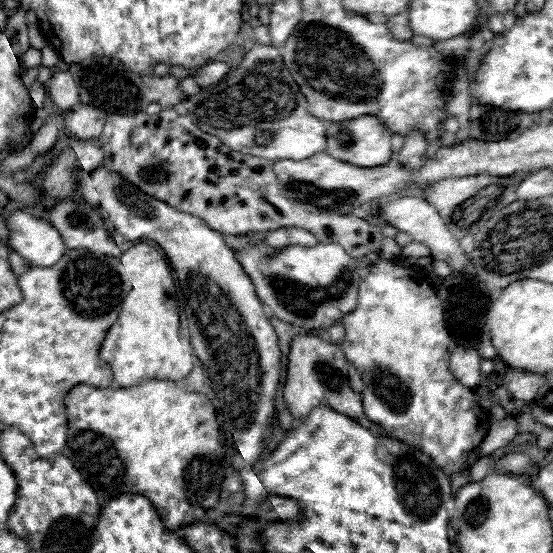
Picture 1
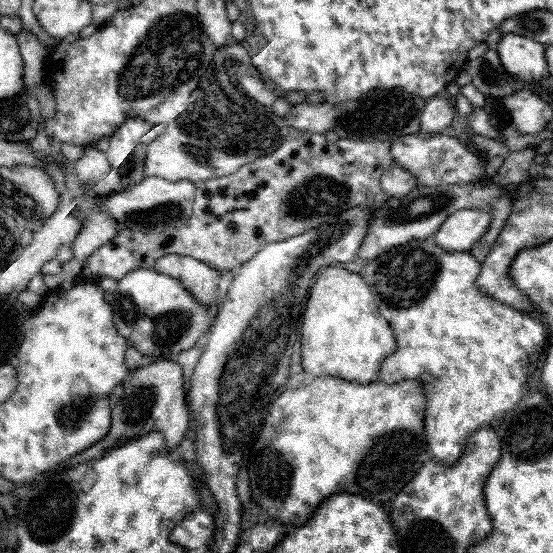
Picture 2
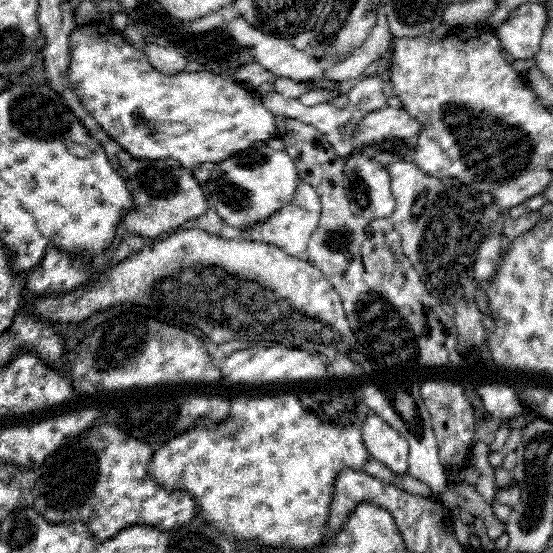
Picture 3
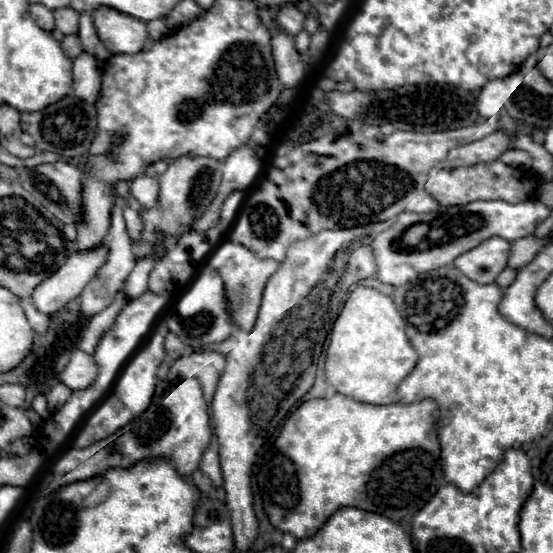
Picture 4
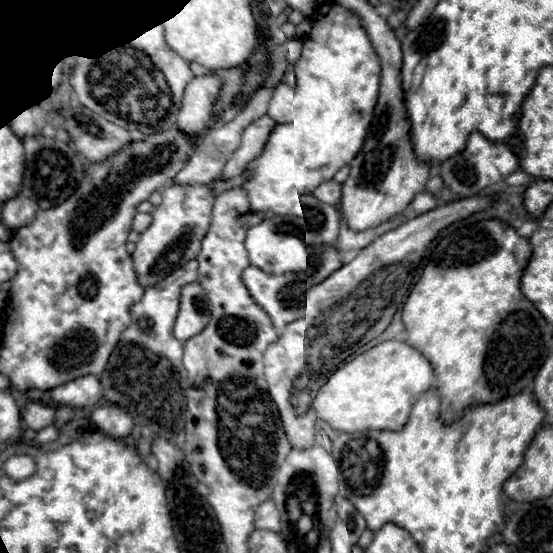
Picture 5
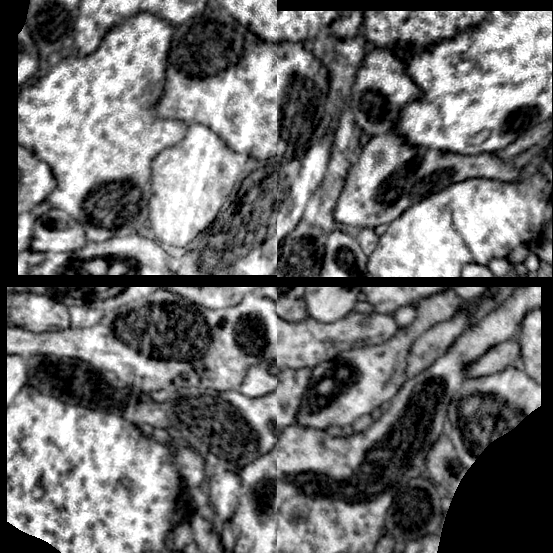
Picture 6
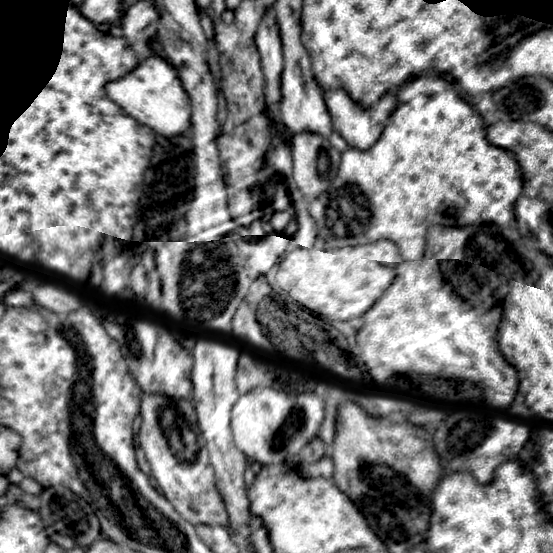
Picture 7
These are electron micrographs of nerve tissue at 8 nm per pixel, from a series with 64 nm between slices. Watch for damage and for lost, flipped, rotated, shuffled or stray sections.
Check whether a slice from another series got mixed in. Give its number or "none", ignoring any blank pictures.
none

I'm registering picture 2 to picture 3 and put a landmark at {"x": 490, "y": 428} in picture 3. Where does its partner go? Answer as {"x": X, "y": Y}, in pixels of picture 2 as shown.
{"x": 464, "y": 122}

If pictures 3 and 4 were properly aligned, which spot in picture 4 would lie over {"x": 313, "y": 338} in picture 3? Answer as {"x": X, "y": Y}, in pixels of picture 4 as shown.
{"x": 333, "y": 291}

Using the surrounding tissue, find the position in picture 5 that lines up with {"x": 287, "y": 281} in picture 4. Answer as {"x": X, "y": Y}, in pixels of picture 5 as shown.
{"x": 297, "y": 338}

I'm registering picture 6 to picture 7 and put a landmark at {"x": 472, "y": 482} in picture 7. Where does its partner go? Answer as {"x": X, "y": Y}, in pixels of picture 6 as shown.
{"x": 421, "y": 106}

